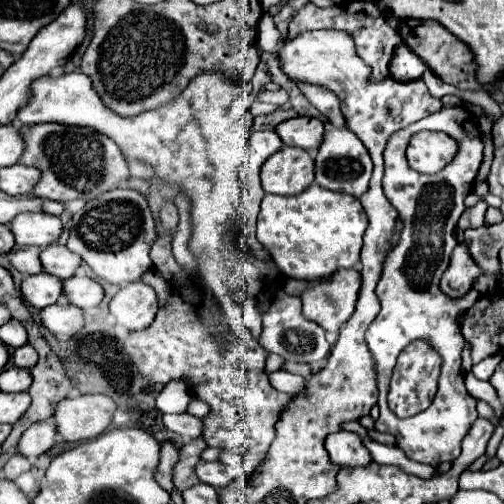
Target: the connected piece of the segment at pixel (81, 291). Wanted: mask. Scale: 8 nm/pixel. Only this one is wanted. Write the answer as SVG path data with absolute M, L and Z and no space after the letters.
M72 276L72 278L64 280L64 294L74 306L78 306L82 310L98 306L104 298L102 286L88 276Z

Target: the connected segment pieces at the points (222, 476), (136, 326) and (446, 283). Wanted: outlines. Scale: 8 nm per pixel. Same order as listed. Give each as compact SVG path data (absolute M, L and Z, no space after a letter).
M200 462L196 466L196 474L200 482L210 484L214 488L226 488L232 482L232 474L226 474L226 466L220 462Z
M140 280L124 286L110 300L110 312L116 316L116 322L128 330L142 330L150 326L156 310L158 300L154 288Z
M458 244L452 252L450 266L446 268L446 272L442 276L440 290L448 298L462 298L468 294L468 290L472 288L472 280L478 276L482 276L480 268L472 262L466 246Z

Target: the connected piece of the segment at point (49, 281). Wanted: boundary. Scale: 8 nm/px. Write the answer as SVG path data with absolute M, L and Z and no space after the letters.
M46 272L26 276L22 282L22 294L34 308L42 310L62 296L62 280Z

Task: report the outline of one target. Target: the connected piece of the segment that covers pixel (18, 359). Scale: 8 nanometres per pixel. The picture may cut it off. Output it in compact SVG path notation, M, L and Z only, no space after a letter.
M24 344L24 346L14 350L14 364L18 368L28 368L30 370L30 368L36 366L36 362L38 362L38 352L30 344Z

